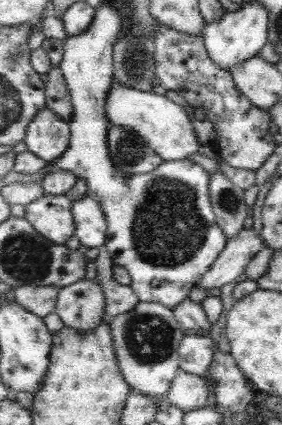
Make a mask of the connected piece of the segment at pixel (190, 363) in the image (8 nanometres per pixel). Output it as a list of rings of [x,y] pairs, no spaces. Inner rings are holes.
[[[187,334],[181,344],[180,354],[182,371],[205,379],[216,360],[215,341],[212,336]]]

